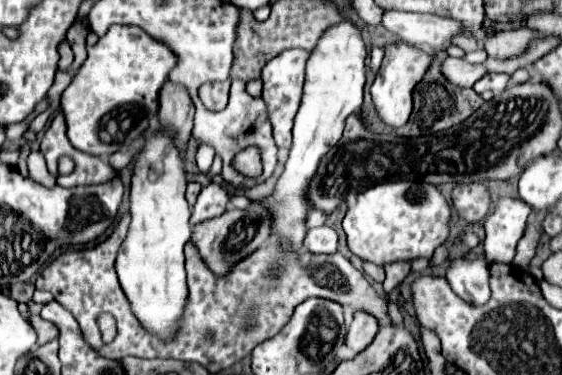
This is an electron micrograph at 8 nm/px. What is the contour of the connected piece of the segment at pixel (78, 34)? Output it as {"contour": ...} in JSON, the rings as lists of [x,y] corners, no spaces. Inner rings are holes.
{"contour":[[[77,19],[77,21],[71,25],[71,29],[67,31],[67,41],[69,41],[69,45],[71,45],[73,53],[75,53],[75,61],[73,61],[71,69],[69,69],[69,75],[71,75],[71,77],[75,75],[75,71],[79,69],[79,65],[81,65],[81,63],[85,61],[85,57],[87,57],[87,53],[85,53],[85,37],[87,37],[87,33],[89,33],[89,25],[87,25],[83,19]]]}

